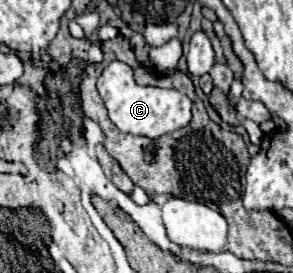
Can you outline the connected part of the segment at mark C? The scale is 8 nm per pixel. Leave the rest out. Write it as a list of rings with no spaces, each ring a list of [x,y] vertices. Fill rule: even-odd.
[[[120,60],[110,62],[102,70],[102,74],[98,76],[98,92],[106,104],[110,120],[120,132],[138,134],[146,138],[160,138],[164,134],[184,128],[192,120],[192,114],[190,114],[192,100],[184,92],[162,90],[156,86],[140,86],[136,84],[134,68]]]

